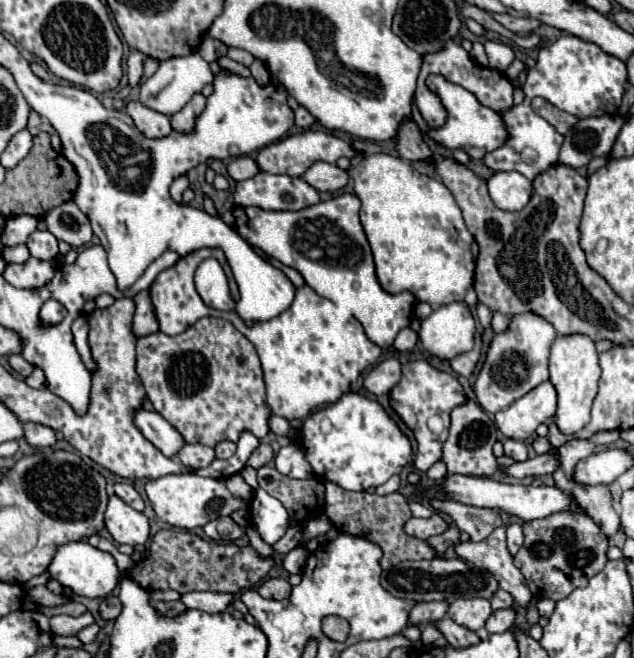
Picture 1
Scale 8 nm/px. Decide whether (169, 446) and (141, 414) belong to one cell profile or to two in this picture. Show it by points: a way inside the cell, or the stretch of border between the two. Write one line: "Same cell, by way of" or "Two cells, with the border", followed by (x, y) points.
Same cell, by way of (163, 429)

